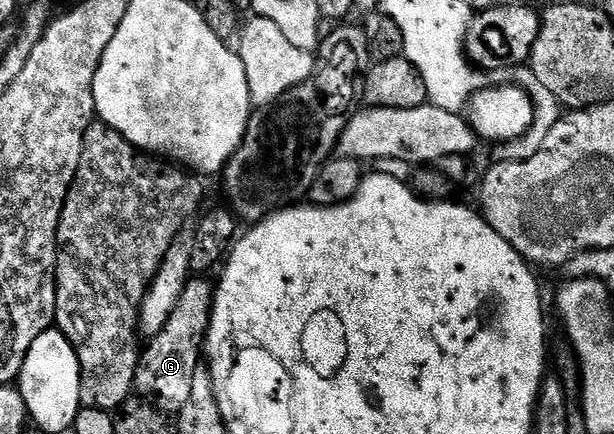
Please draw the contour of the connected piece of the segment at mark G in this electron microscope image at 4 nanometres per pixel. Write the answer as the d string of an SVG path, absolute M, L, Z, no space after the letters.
M208 279L189 280L188 286L182 291L166 327L154 338L147 342L146 348L142 353L142 364L138 370L138 381L148 393L156 393L160 401L165 401L168 405L179 407L190 399L190 391L194 391L194 371L202 365L202 346L206 341L208 327L212 323L212 299L214 296L213 282Z

